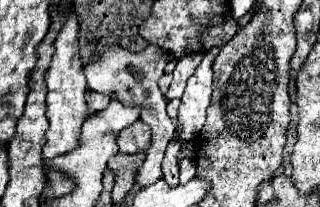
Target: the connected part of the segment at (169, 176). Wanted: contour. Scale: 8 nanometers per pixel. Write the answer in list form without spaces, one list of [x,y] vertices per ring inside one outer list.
[[[175,136],[173,142],[167,146],[167,152],[163,158],[163,178],[173,188],[179,184],[179,164],[177,164],[179,148],[181,148],[181,144],[177,144],[177,136]]]

